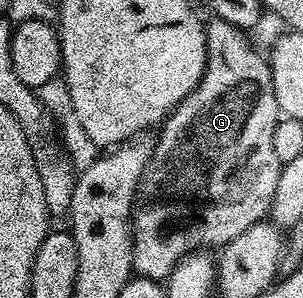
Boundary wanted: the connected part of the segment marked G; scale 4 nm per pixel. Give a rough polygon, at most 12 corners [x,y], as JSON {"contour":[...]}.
{"contour":[[205,24],[205,72],[137,184],[133,271],[158,282],[279,186],[268,59]]}

